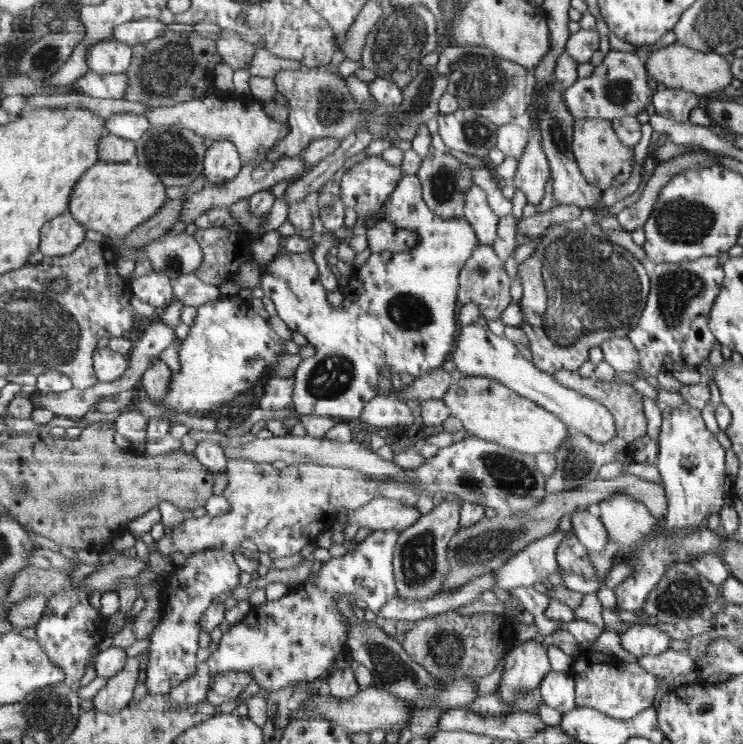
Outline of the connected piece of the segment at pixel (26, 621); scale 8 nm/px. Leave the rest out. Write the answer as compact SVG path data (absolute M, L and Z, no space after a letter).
M33 594L25 598L23 602L17 602L15 608L11 608L7 620L11 623L13 630L18 633L25 628L34 628L43 619L43 612L47 608L48 594Z

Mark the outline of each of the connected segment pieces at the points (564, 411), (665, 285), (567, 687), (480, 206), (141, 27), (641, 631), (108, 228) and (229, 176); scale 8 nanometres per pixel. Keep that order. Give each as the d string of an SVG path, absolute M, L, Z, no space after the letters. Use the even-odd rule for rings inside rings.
M477 324L462 327L461 339L458 340L458 349L453 358L456 369L461 370L463 377L485 376L500 381L517 394L536 401L543 408L549 409L549 412L556 413L573 431L602 443L611 441L617 435L617 420L603 402L559 383L555 374L540 369L533 360L527 360L515 346L515 341L504 335L497 336Z
M701 257L693 261L680 263L656 263L649 271L651 276L650 295L639 326L633 328L629 338L635 343L641 354L641 368L637 372L657 376L659 372L672 370L697 369L715 345L720 344L710 327L710 316L713 305L721 293L725 269L718 257Z
M551 671L539 687L545 704L562 714L577 707L576 680L571 671Z
M475 182L471 183L471 187L467 191L464 217L476 229L481 243L494 244L498 238L500 218L489 206L485 190Z
M142 19L117 26L113 38L131 47L147 44L167 32L165 24L156 19Z
M633 625L620 638L621 646L638 658L647 654L663 654L671 649L671 636L657 626Z
M99 162L85 172L72 193L68 212L88 229L101 232L113 241L123 240L135 228L151 220L167 204L167 185L153 169L139 162Z
M227 140L214 142L208 148L204 163L205 182L213 186L233 182L239 176L243 166L238 149Z

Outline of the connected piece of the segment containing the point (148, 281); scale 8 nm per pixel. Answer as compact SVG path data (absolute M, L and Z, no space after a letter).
M151 272L134 278L131 288L133 296L157 308L168 307L176 301L171 278L165 273Z

